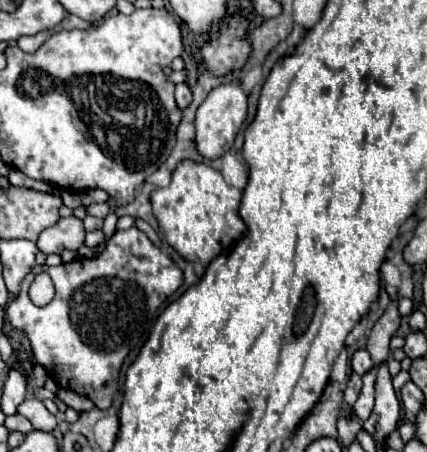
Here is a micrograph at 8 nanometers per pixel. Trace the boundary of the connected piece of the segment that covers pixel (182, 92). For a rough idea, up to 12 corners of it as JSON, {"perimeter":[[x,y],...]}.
{"perimeter":[[176,84],[176,104],[184,110],[192,102],[188,84]]}

